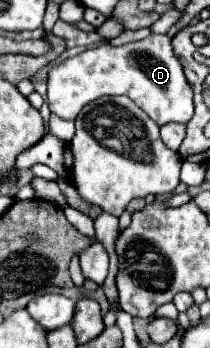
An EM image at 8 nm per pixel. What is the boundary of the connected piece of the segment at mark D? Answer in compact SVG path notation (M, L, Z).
M149 35L143 41L121 47L101 43L87 49L85 53L55 65L49 73L47 87L51 113L61 119L75 119L87 103L105 95L127 95L159 127L171 121L187 123L193 117L193 91L167 35Z

